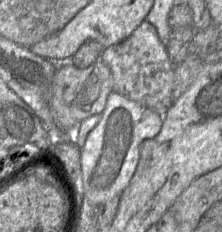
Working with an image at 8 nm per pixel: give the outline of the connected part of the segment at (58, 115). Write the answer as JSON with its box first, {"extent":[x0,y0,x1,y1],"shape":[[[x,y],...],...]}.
{"extent":[50,60,112,131],"shape":[[[101,60],[84,69],[75,67],[70,61],[57,63],[50,89],[50,108],[55,124],[63,131],[74,131],[83,119],[103,112],[112,91],[111,71]]]}

